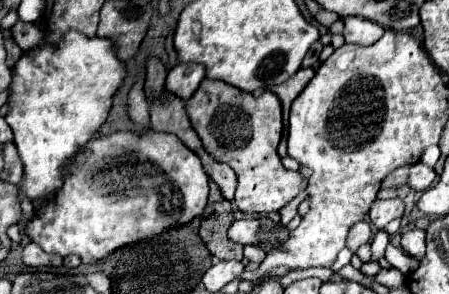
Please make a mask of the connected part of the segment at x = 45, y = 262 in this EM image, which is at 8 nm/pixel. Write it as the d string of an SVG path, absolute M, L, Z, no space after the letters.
M29 242L23 248L23 262L27 266L61 266L63 260L59 256L53 256L53 254L43 252L35 242Z

